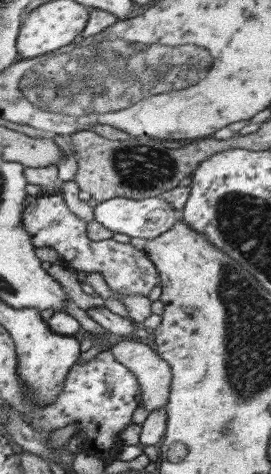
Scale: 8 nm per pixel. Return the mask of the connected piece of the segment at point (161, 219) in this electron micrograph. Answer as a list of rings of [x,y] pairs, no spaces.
[[[114,197],[107,201],[98,202],[93,208],[93,218],[105,229],[110,229],[113,234],[124,234],[128,237],[142,237],[150,239],[160,236],[160,233],[168,232],[168,229],[180,219],[180,211],[172,209],[170,203],[166,203],[159,197],[134,200],[124,197]]]

